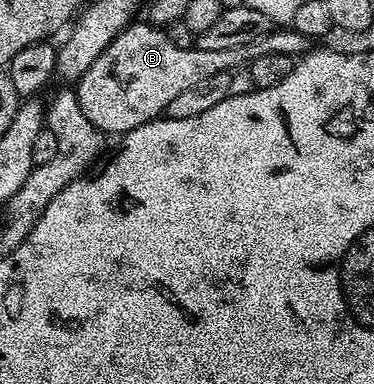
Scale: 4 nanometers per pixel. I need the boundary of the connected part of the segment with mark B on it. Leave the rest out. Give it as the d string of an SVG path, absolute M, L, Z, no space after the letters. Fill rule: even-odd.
M138 20L121 30L112 44L108 44L108 48L104 48L104 52L96 56L92 68L88 68L88 72L84 72L84 76L78 79L78 103L84 116L88 116L88 120L92 120L92 124L96 124L103 135L121 136L132 128L140 128L140 124L148 124L163 117L173 98L203 80L217 74L237 71L258 56L301 56L307 50L308 40L293 28L271 29L260 40L254 40L252 44L244 44L240 48L180 48L169 39L165 29L149 21Z

